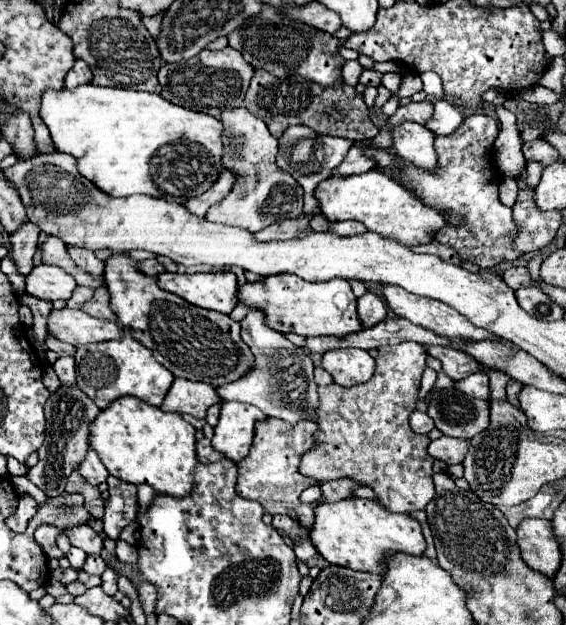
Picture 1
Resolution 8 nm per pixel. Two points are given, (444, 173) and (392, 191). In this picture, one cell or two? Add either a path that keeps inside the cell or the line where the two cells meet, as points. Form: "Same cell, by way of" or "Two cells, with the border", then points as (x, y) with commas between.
Two cells, with the border (395, 178), (402, 186), (406, 186), (421, 203), (436, 209), (438, 213), (444, 214)

